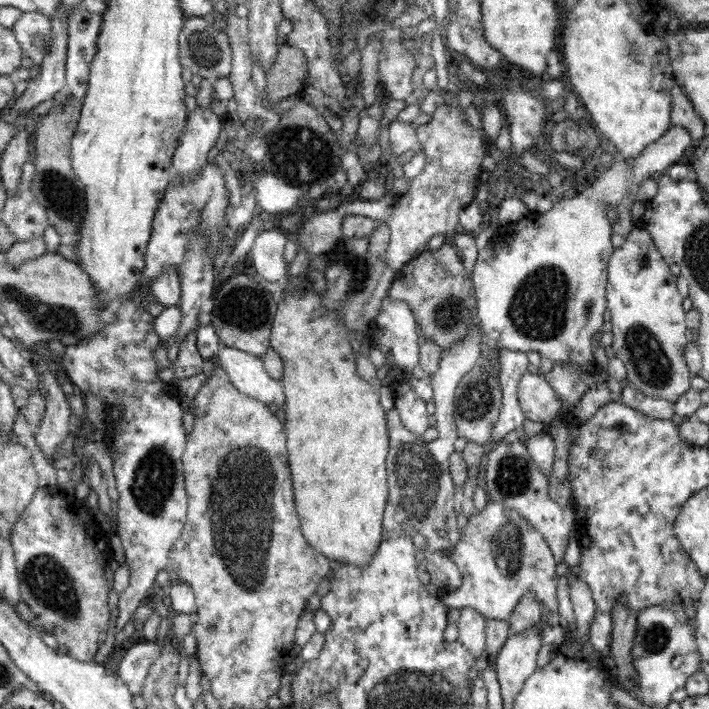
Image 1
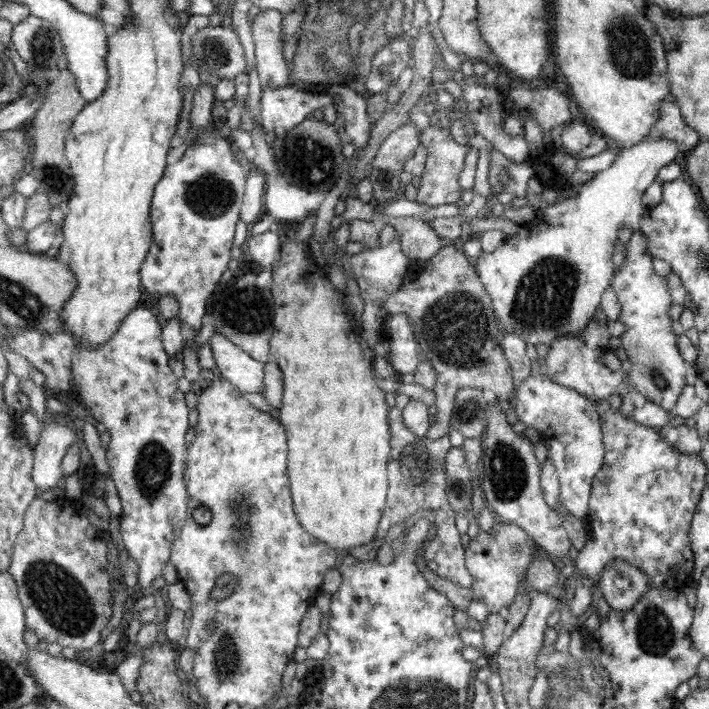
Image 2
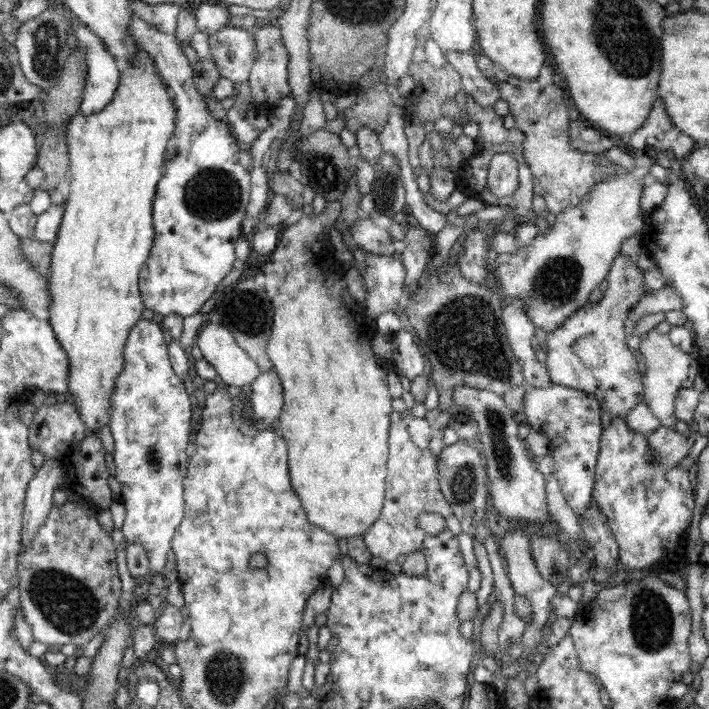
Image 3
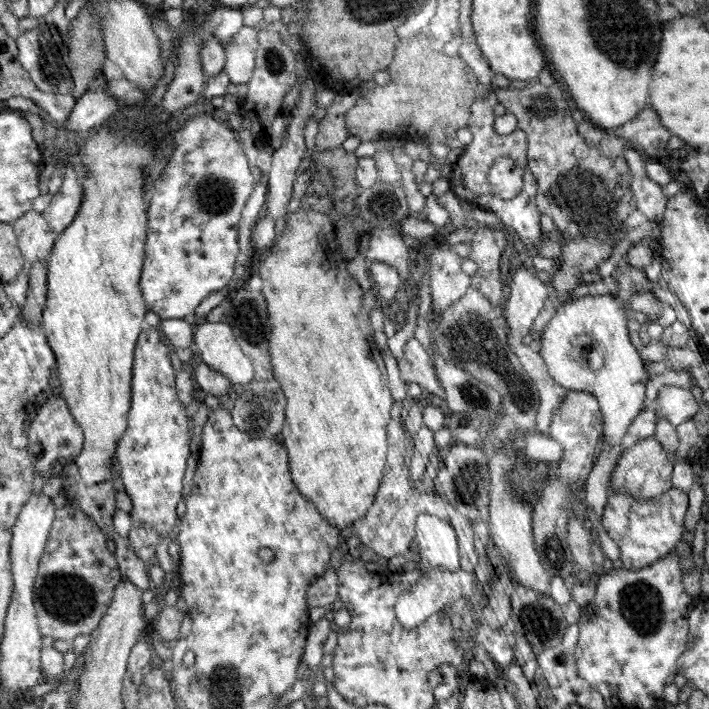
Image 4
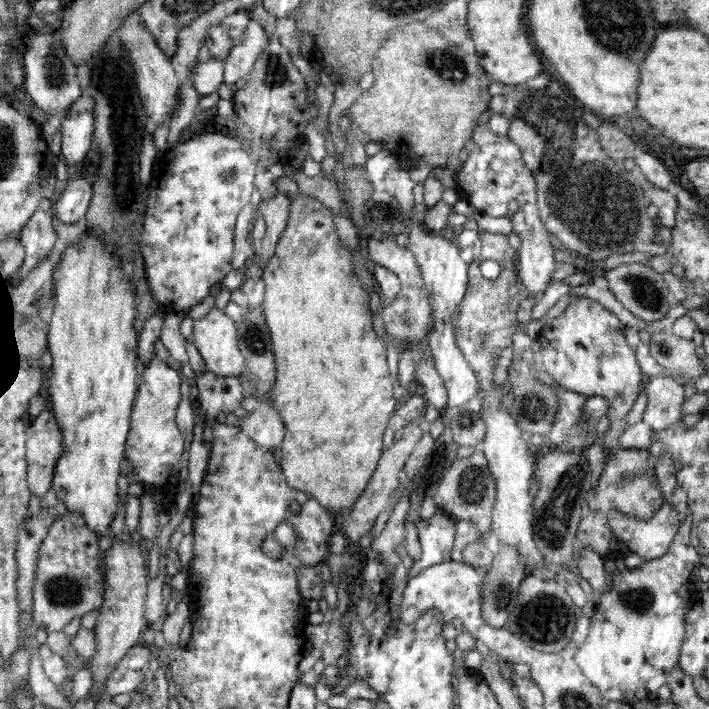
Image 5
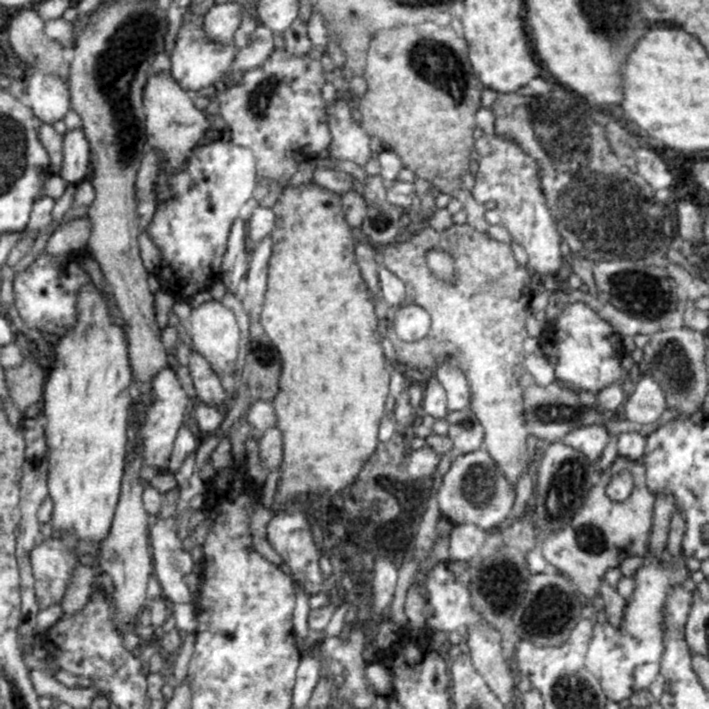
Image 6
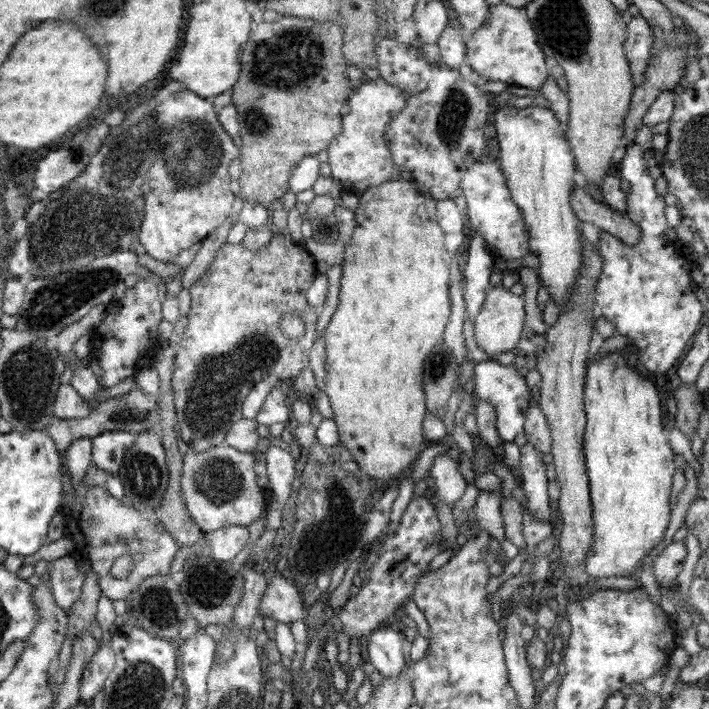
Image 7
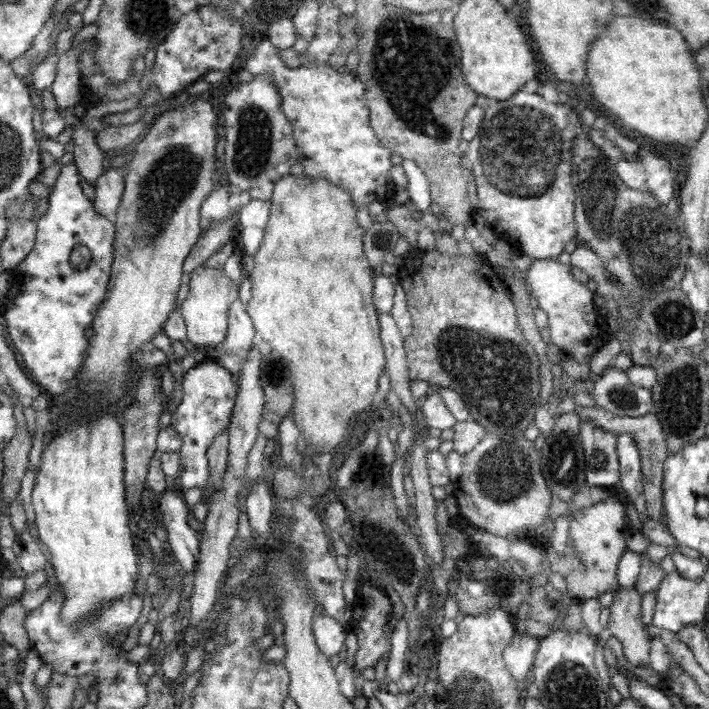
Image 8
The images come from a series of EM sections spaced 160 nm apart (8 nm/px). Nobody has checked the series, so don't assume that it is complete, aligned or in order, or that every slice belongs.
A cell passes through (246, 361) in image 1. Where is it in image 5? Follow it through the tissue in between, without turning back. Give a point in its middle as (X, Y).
(214, 337)

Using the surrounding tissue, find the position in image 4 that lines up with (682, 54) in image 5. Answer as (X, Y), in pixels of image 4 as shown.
(682, 54)

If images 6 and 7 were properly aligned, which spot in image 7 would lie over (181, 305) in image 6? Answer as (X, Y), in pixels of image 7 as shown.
(527, 305)

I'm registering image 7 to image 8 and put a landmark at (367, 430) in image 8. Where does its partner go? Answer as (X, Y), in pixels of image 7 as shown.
(341, 430)

